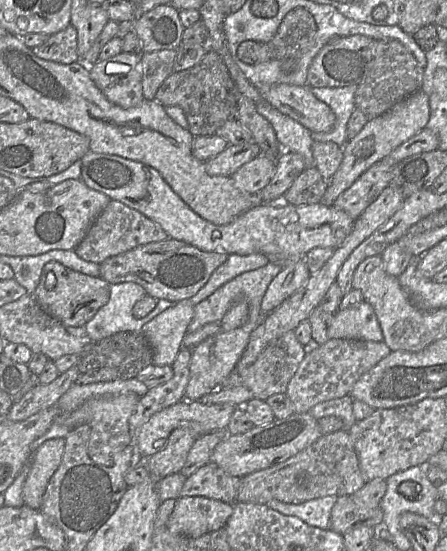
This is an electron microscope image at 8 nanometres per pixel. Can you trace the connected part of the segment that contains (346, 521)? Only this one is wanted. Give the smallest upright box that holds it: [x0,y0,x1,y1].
[330,496,381,535]

